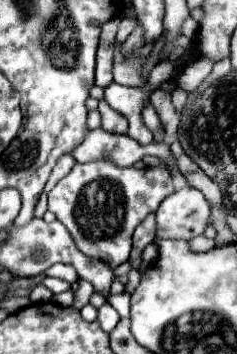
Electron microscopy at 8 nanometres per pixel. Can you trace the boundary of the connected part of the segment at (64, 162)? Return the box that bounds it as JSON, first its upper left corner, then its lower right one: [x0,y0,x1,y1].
[44,154,75,193]

